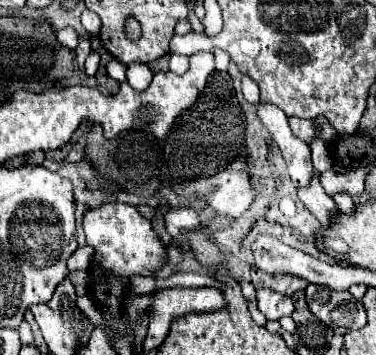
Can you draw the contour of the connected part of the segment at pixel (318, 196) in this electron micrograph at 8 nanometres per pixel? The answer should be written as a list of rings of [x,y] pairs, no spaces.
[[[314,170],[314,180],[310,180],[310,186],[298,190],[298,198],[318,218],[318,222],[322,226],[328,226],[330,216],[338,212],[338,206],[334,204],[334,200],[324,192],[324,188],[320,184],[320,172],[316,172],[316,170]]]

